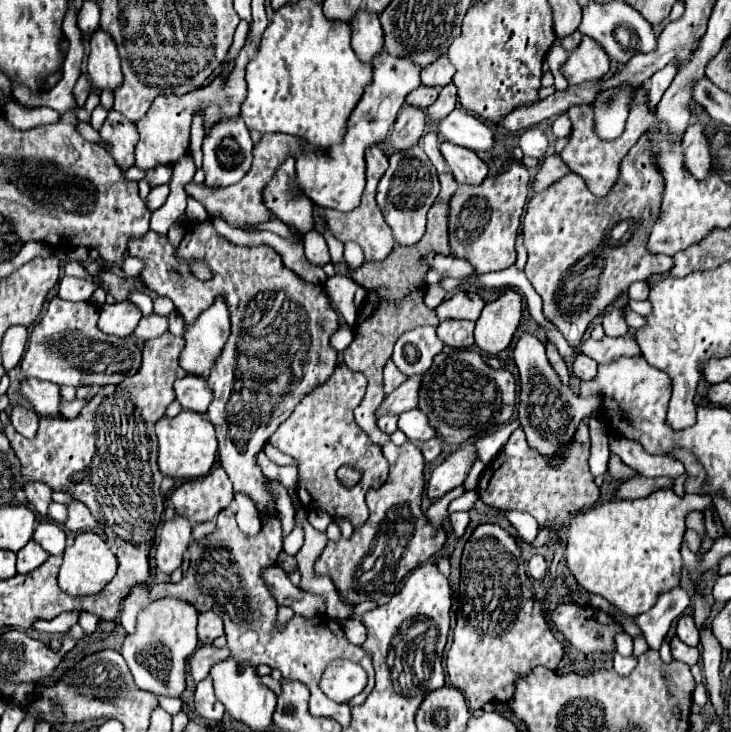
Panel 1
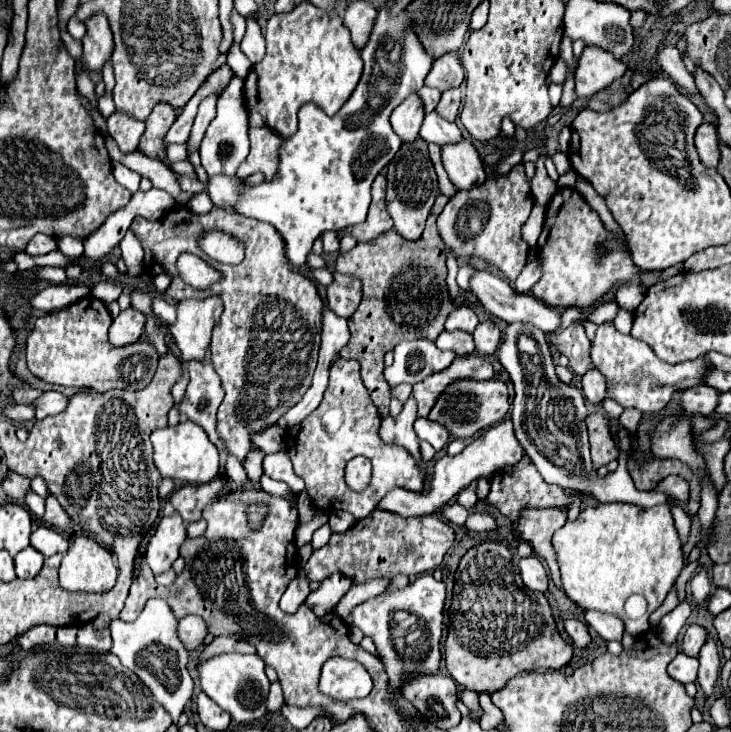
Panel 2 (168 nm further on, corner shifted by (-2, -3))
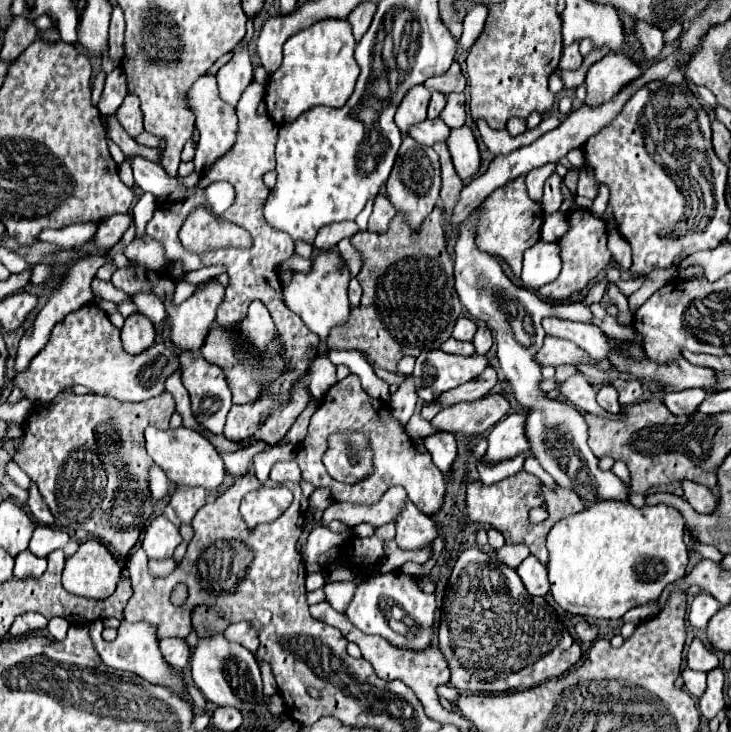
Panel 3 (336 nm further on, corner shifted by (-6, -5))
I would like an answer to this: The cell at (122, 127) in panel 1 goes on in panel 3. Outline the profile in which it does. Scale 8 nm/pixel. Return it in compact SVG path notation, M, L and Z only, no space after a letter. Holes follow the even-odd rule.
M128 94L128 96L126 96L126 100L122 102L122 106L120 106L118 112L116 112L116 118L120 120L122 128L124 128L132 138L136 138L138 134L144 132L140 100L138 100L134 94Z

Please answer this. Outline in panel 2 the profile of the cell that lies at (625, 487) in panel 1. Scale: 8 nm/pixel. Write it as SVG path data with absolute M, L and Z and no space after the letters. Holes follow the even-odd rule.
M668 476L668 478L664 478L664 482L660 482L660 486L656 490L672 496L678 502L688 502L690 500L688 482L684 478L680 478L680 476Z

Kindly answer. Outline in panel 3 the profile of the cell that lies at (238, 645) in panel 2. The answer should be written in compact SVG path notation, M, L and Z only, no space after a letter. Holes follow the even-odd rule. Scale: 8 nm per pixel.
M246 622L230 624L230 626L224 630L224 636L226 636L226 640L230 640L230 642L240 642L240 644L246 646L250 652L256 652L256 650L258 650L256 630L254 630L250 624L246 624Z

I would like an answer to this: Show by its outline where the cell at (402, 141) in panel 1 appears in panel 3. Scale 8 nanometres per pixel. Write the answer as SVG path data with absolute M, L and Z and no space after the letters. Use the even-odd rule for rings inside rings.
M416 86L404 96L396 112L396 126L400 128L402 134L408 134L408 128L412 128L412 124L420 124L426 120L428 102L430 90L426 86Z

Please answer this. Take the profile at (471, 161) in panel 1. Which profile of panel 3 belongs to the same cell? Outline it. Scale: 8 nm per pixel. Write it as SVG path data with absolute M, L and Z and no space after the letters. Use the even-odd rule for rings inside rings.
M468 126L452 130L448 138L448 148L450 148L452 162L458 176L462 180L474 178L480 170L480 152L478 152L478 144L474 140L472 130Z

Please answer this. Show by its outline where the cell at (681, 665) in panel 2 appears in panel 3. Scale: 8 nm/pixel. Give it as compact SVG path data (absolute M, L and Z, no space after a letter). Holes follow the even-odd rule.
M690 668L682 670L682 680L684 680L684 688L692 694L692 696L702 696L704 688L706 688L706 672L696 672Z

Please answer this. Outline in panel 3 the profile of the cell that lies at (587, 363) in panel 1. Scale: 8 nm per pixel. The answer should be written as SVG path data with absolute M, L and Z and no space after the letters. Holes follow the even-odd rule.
M602 386L598 390L598 394L596 394L596 402L602 408L606 408L608 412L620 412L620 408L622 408L620 402L618 402L618 392L612 386Z

